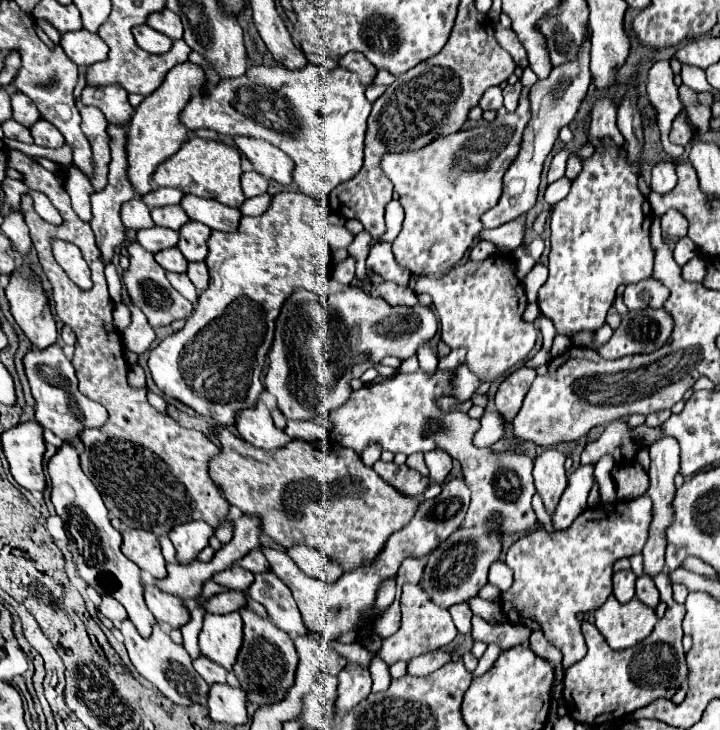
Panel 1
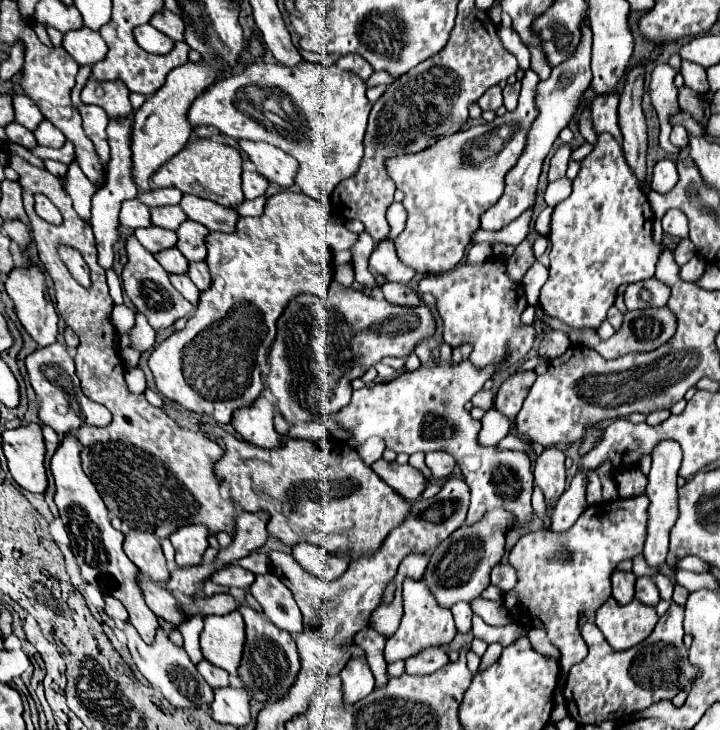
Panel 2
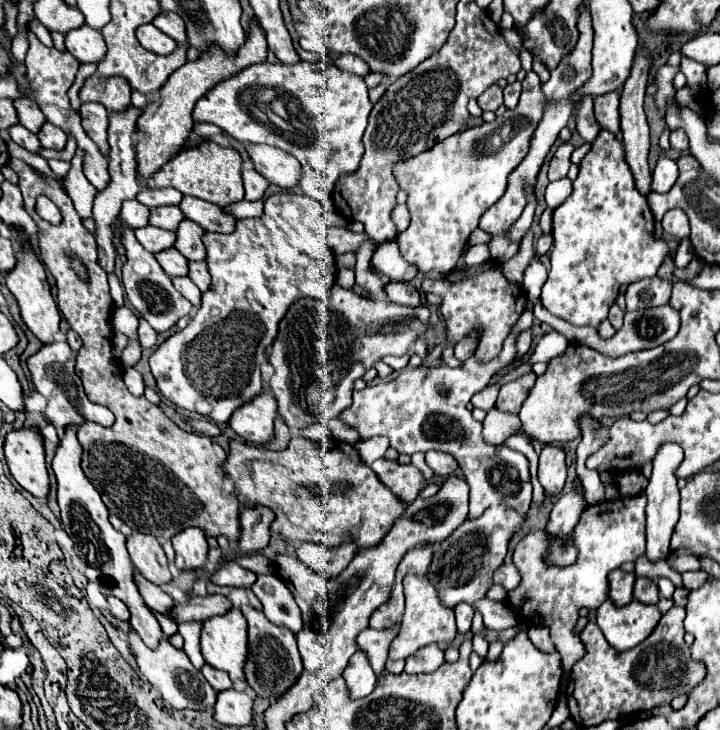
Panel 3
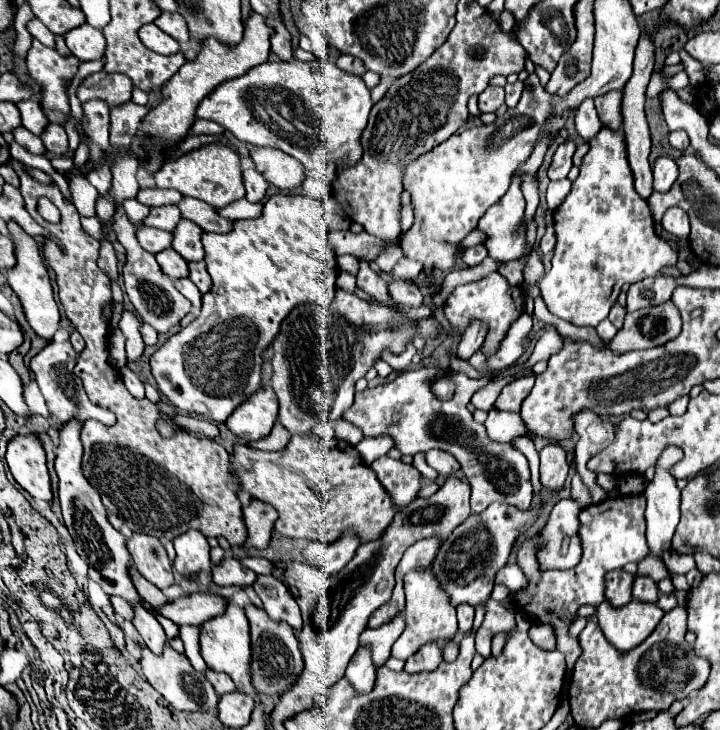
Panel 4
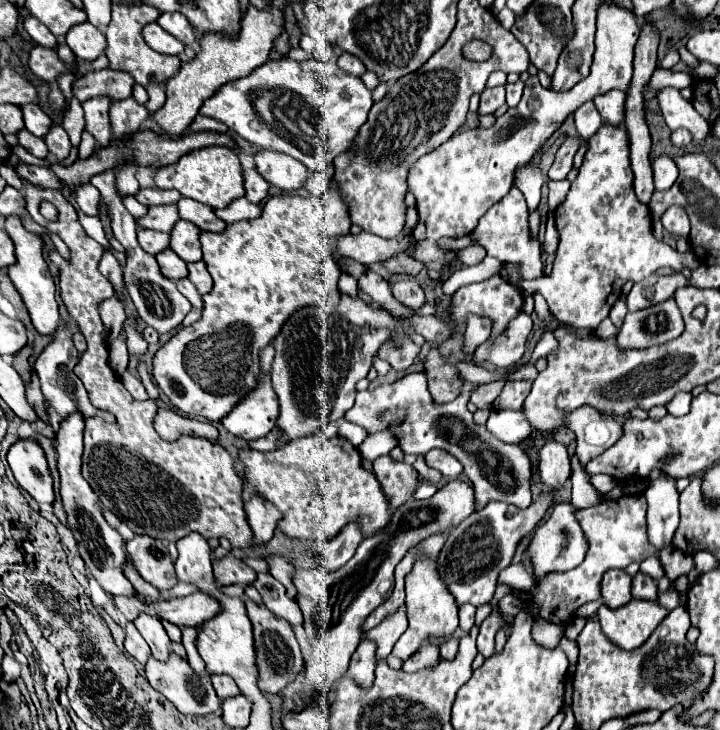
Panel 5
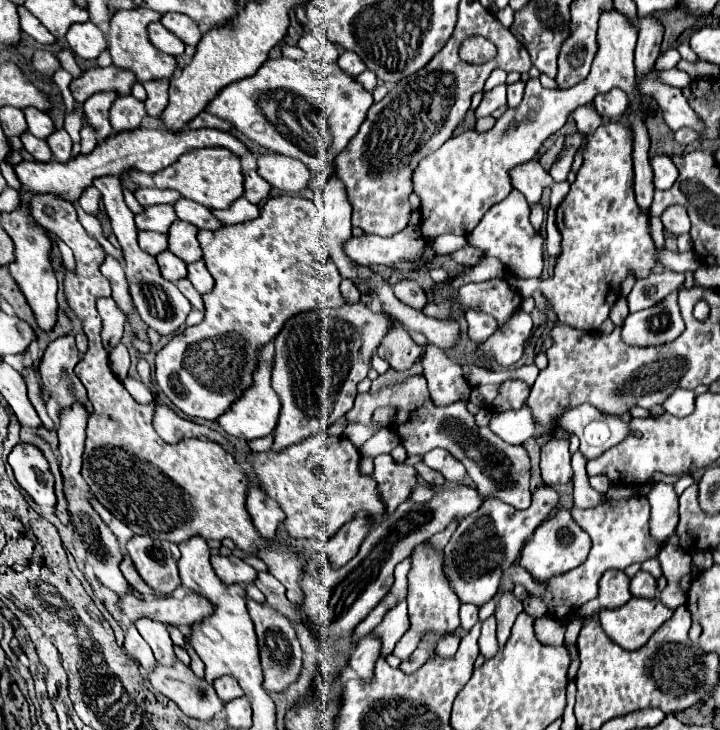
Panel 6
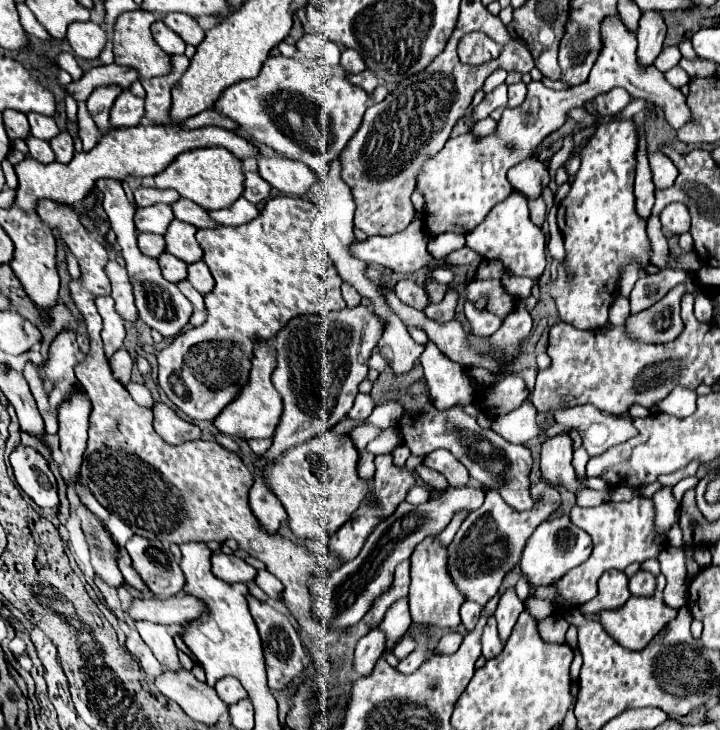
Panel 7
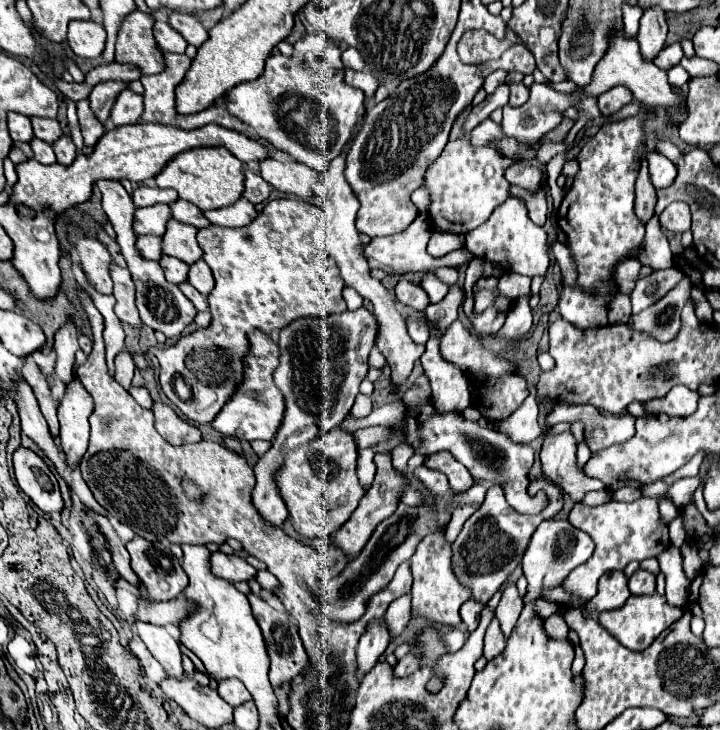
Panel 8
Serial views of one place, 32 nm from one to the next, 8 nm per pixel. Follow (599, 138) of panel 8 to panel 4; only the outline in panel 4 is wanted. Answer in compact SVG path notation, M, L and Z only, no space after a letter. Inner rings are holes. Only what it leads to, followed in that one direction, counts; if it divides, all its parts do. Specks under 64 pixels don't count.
M602 128L592 140L590 140L590 150L588 154L584 156L582 160L582 166L580 166L580 174L578 178L572 182L572 190L570 194L566 196L566 200L554 210L554 230L556 230L556 248L554 248L554 258L552 258L552 268L550 272L546 274L546 278L540 282L540 290L542 290L542 298L548 306L548 310L552 314L556 314L558 318L564 318L564 320L570 320L574 326L598 326L600 320L604 320L608 316L608 310L612 308L612 304L616 302L618 294L620 294L620 288L624 284L634 284L634 282L640 282L642 278L648 278L648 276L656 276L664 266L676 266L676 260L678 260L678 252L674 252L668 242L664 238L658 238L656 232L654 232L654 218L652 218L652 212L646 204L644 198L640 198L640 194L634 190L634 176L632 176L632 170L628 168L628 160L624 156L624 136L622 132L612 132L608 128Z

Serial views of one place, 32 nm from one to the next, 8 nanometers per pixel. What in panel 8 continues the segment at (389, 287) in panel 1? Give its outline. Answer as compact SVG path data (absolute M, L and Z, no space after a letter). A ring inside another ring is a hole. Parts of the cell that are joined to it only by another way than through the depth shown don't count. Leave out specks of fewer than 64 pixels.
M400 280L400 282L396 284L394 292L396 292L396 298L398 298L402 304L412 306L412 308L416 308L416 310L420 310L420 312L430 304L428 294L426 294L418 284L412 284L412 282L408 282L408 280Z

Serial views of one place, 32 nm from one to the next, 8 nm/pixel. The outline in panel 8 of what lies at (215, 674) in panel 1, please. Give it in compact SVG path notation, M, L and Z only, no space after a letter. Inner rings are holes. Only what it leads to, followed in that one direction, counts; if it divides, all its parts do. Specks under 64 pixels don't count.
M226 678L218 682L218 694L222 700L226 700L230 706L242 704L246 700L250 700L250 692L244 688L244 684L240 684L240 680L236 678Z

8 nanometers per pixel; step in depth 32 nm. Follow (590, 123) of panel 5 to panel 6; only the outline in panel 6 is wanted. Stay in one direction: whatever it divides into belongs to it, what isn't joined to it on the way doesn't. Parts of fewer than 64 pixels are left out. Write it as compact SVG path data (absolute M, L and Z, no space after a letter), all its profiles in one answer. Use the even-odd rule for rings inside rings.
M593 102L578 107L571 113L571 116L576 122L577 130L586 136L593 134L602 123L602 118L596 111Z

